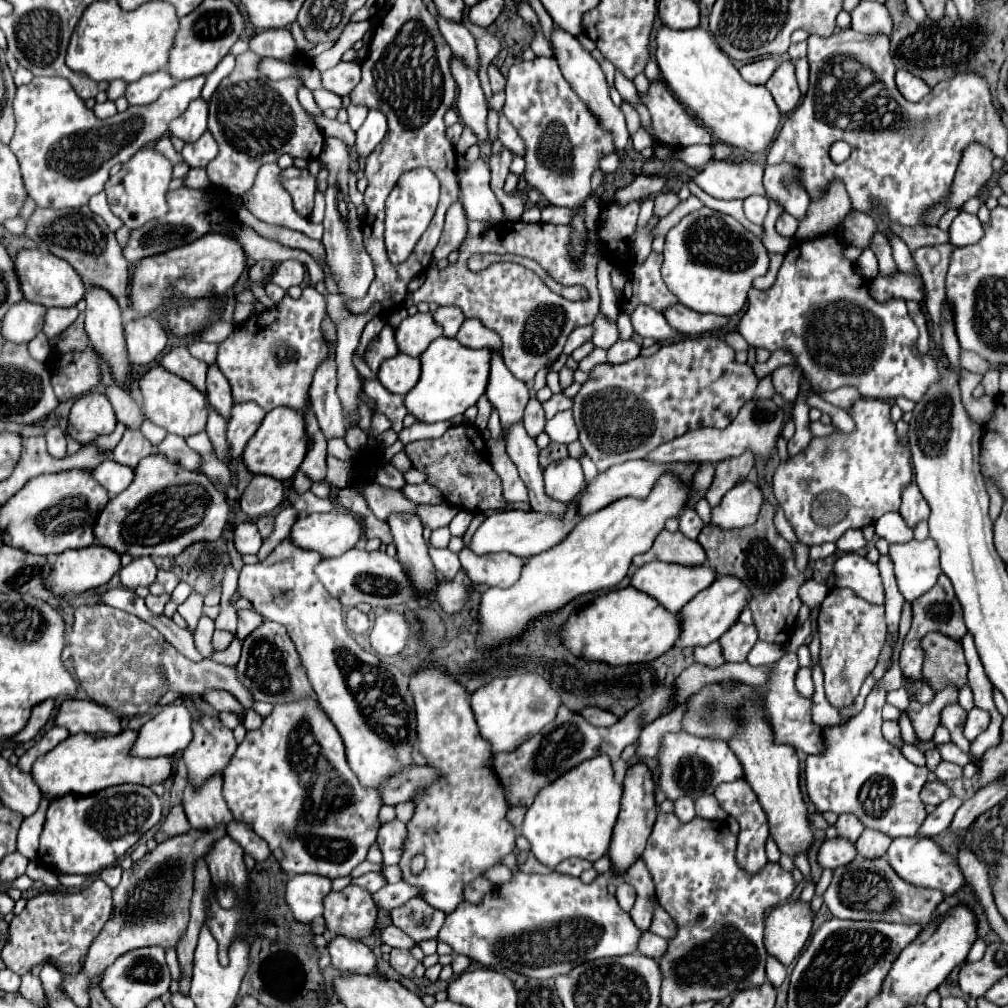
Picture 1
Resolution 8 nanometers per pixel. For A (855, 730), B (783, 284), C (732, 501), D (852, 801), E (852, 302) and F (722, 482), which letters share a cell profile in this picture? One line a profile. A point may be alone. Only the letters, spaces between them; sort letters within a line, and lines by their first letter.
A D
B E
C
F

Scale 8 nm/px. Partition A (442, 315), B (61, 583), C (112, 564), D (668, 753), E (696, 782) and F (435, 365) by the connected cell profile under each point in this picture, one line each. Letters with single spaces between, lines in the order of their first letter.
A
B C
D E
F

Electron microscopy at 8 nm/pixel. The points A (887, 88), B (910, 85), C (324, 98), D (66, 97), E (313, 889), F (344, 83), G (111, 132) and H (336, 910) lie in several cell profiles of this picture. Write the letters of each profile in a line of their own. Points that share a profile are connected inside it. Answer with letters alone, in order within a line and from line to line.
A
B
C
D G
E
F
H

